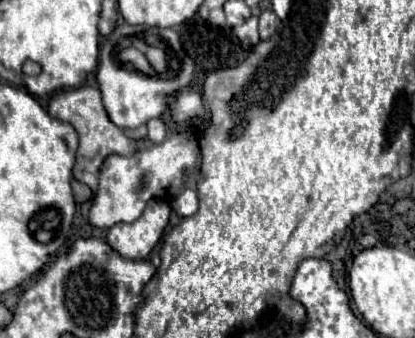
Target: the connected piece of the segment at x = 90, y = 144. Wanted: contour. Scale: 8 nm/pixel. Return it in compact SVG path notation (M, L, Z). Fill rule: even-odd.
M78 87L78 89L70 89L70 91L58 91L52 95L50 103L48 103L48 113L60 121L70 123L80 139L78 145L78 153L76 153L76 169L74 169L74 179L80 183L86 183L92 191L98 189L98 171L102 161L108 155L130 155L136 151L136 143L130 141L122 129L118 129L110 119L108 113L102 105L102 95L96 87Z

